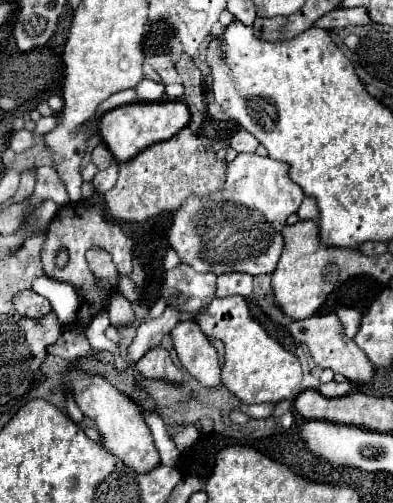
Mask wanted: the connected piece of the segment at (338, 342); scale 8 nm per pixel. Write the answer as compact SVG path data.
M335 312L317 314L305 320L295 320L289 324L289 332L297 342L309 348L309 354L321 368L331 368L333 372L339 372L353 382L369 382L373 378L373 364L369 362L365 352L361 352L359 346L351 338L345 336L343 324Z

